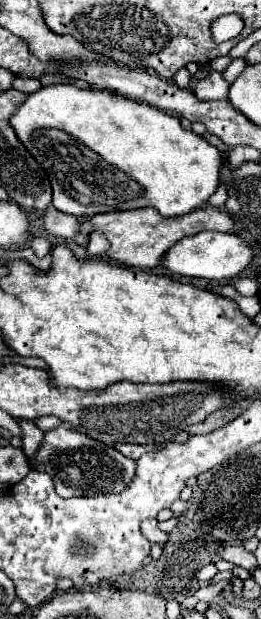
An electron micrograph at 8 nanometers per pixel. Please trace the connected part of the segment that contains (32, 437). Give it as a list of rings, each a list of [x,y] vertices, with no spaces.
[[[22,419],[22,421],[18,421],[18,423],[20,423],[22,431],[24,431],[24,437],[22,437],[22,451],[26,453],[26,457],[34,457],[36,449],[39,449],[40,445],[42,445],[44,433],[42,433],[32,421]]]

